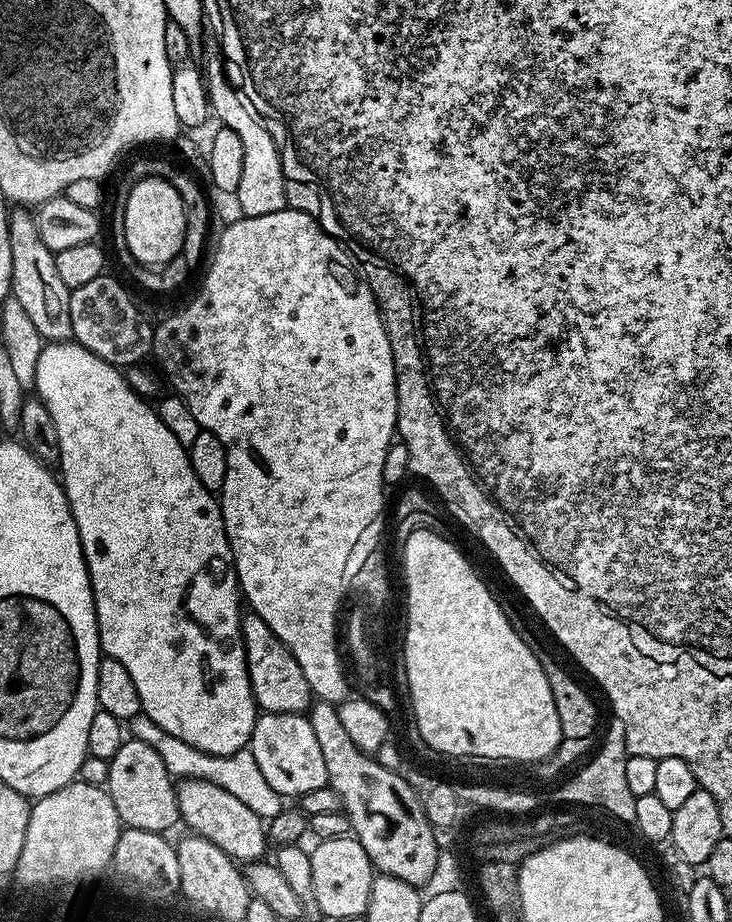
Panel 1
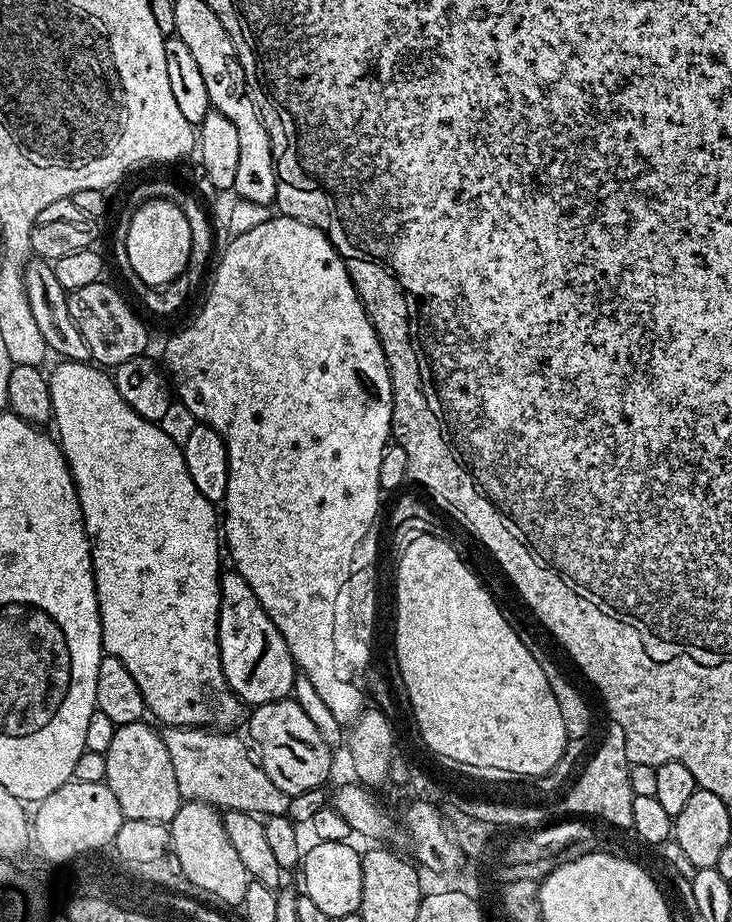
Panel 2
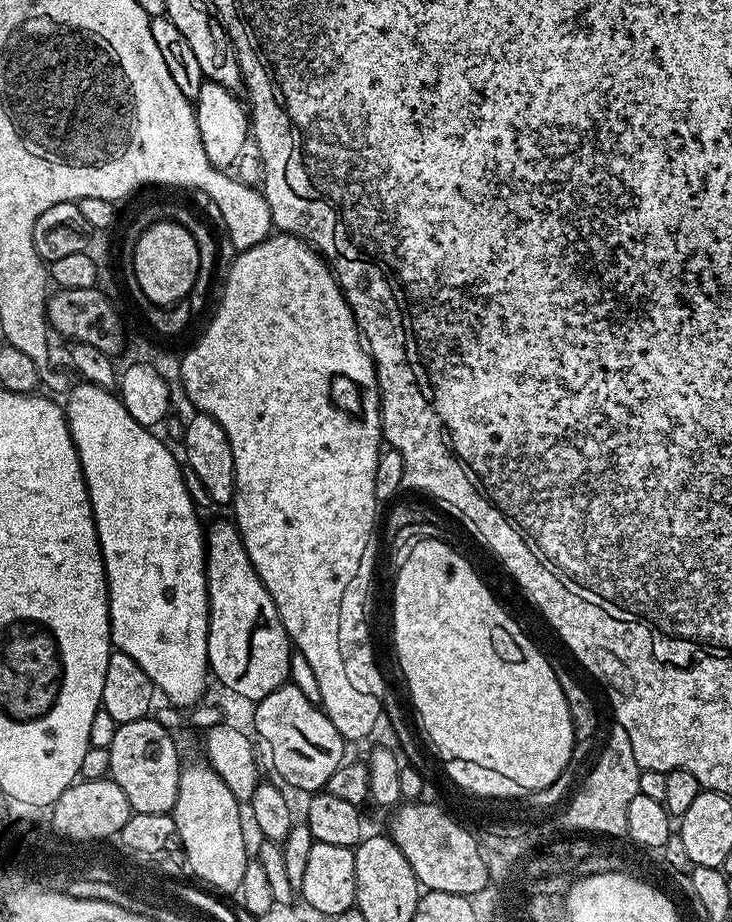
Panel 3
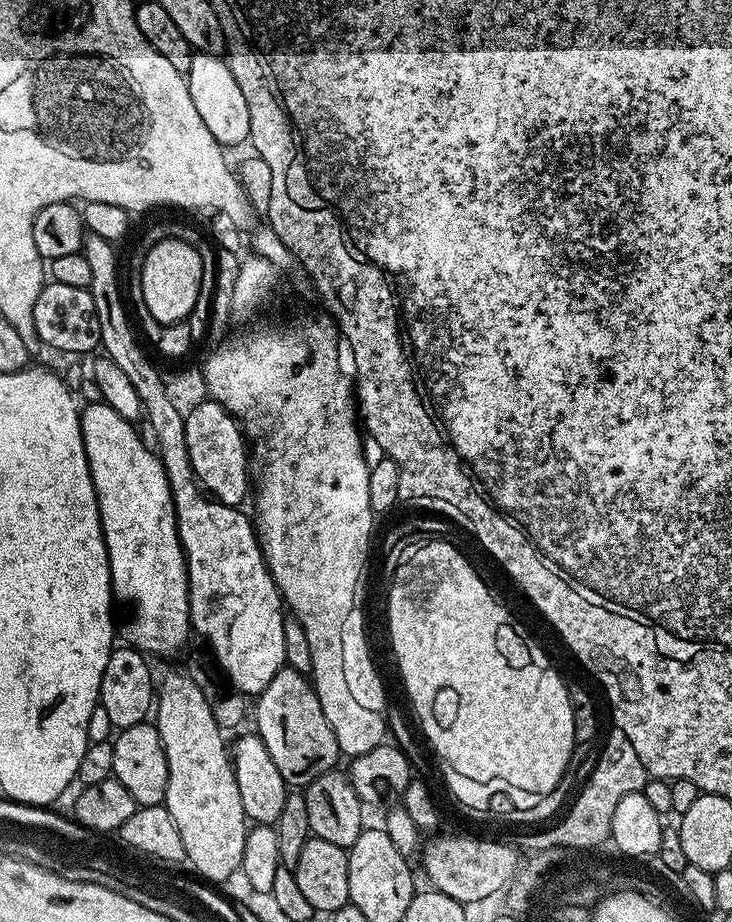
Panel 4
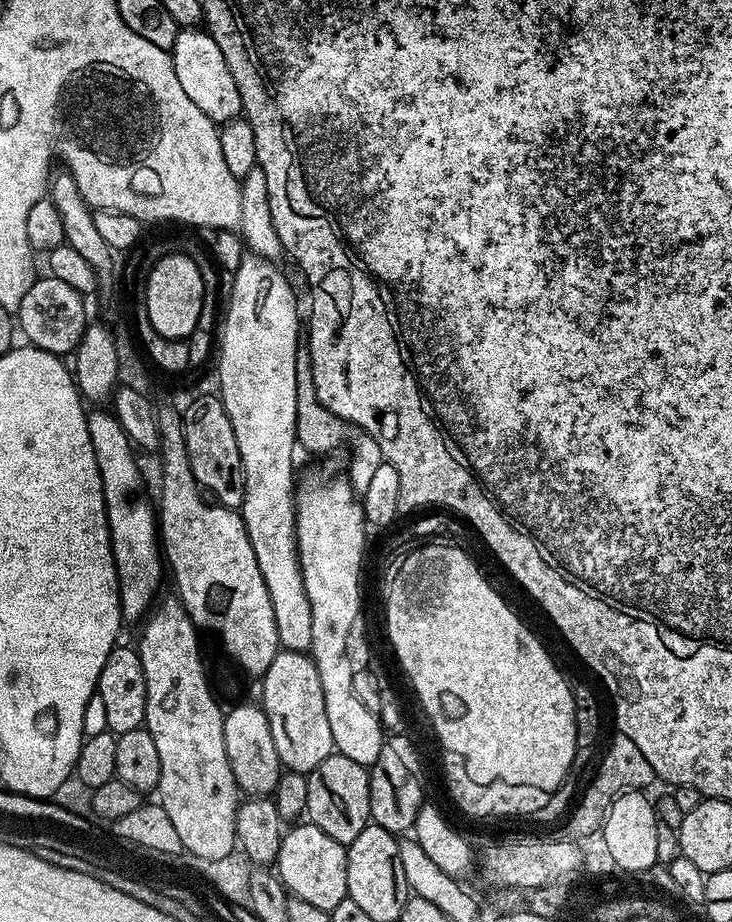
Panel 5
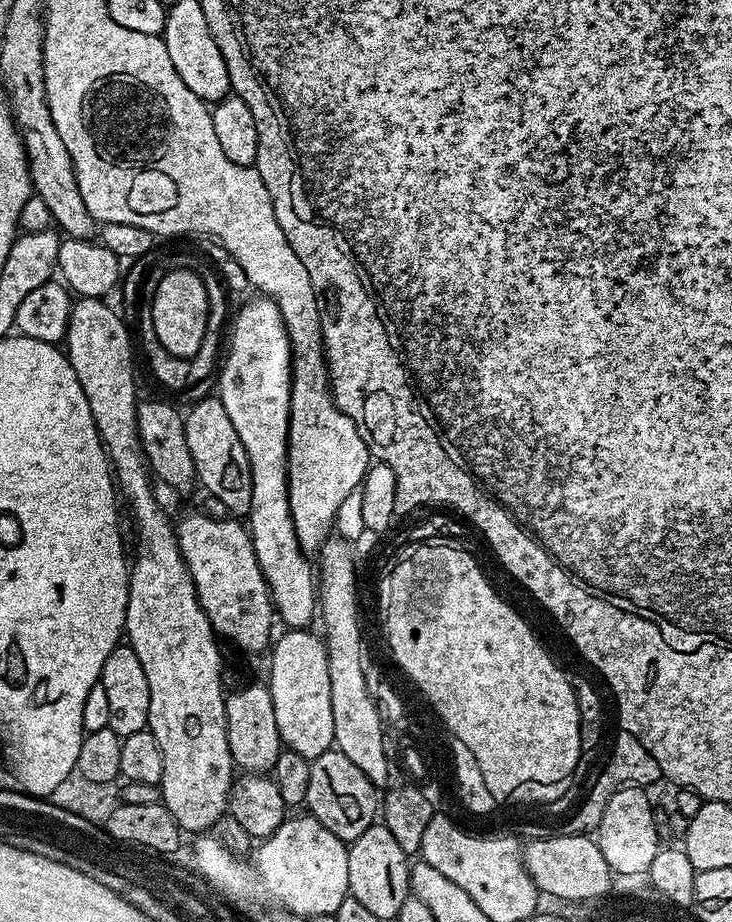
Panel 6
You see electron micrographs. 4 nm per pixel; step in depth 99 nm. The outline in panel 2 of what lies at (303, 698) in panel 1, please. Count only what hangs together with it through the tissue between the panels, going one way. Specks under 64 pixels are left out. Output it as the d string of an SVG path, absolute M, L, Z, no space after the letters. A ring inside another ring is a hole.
M234 570L220 577L220 657L228 684L245 705L269 704L293 695L298 669L286 638L258 602L258 594L250 590L250 582Z

